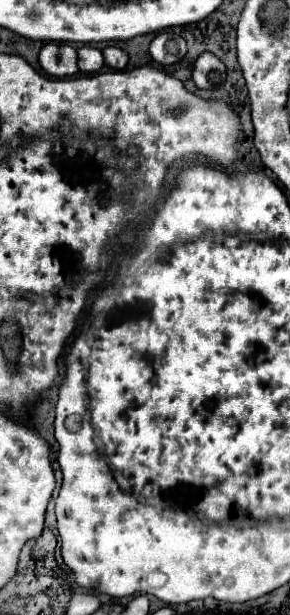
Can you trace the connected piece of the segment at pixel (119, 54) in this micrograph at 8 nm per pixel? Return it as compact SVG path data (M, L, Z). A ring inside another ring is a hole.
M106 47L106 49L102 51L102 55L104 55L106 65L110 65L112 69L124 69L126 63L128 63L126 51L122 51L122 49L118 49L118 47Z

